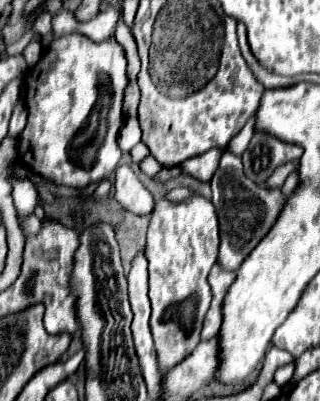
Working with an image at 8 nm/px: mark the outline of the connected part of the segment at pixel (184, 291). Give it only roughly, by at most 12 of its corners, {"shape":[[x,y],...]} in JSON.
{"shape":[[161,199],[147,231],[159,371],[197,345],[219,223]]}

